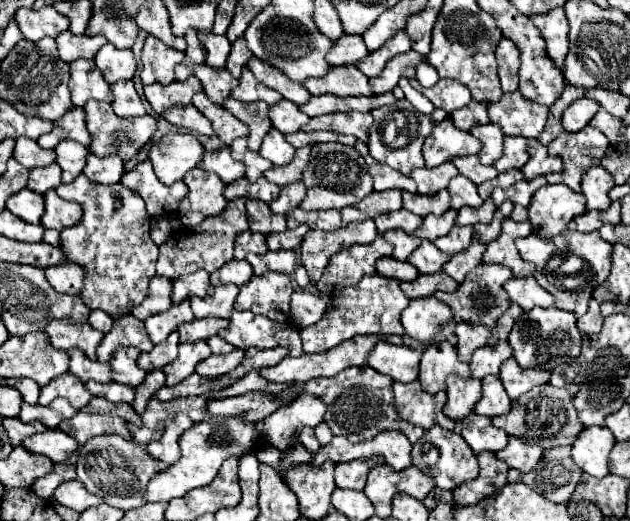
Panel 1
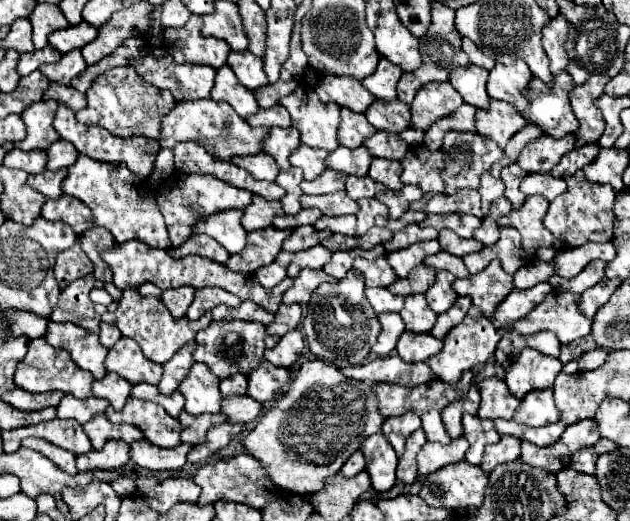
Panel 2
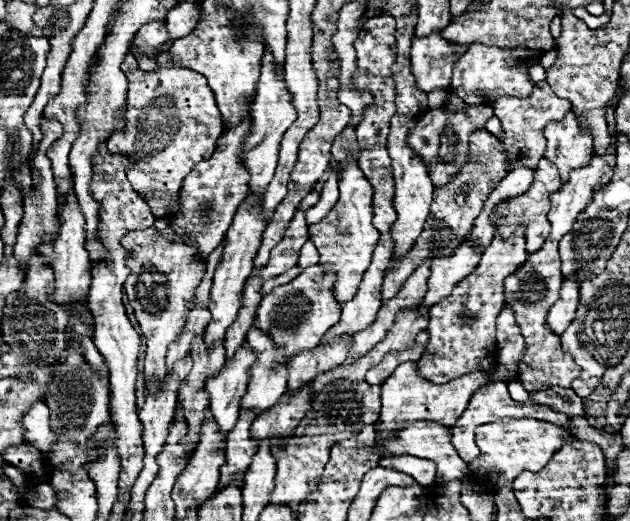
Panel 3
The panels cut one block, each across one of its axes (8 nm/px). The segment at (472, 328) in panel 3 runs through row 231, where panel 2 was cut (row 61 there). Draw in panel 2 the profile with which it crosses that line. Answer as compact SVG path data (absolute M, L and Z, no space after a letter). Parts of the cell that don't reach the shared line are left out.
M518 60L518 62L514 62L514 64L510 64L510 66L496 64L496 66L490 70L488 94L490 94L494 100L504 100L504 102L508 102L512 108L516 108L516 112L518 112L528 124L532 124L530 118L528 118L528 114L526 114L530 102L528 102L528 98L524 96L524 92L526 92L526 88L528 88L530 82L532 82L532 72L530 72L530 68L528 68L528 64L526 64L524 60Z

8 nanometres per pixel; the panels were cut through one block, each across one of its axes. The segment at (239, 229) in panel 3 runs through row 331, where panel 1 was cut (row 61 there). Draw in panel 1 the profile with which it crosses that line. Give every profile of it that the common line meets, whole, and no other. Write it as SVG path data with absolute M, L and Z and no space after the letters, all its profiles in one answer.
M198 32L200 42L206 48L206 64L212 68L224 68L226 58L230 54L230 42L226 36L218 36L212 32Z

